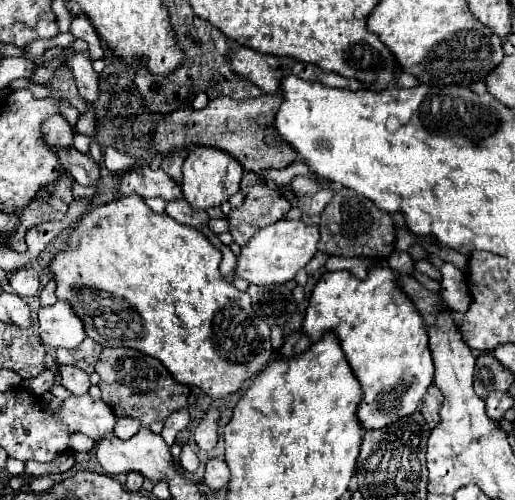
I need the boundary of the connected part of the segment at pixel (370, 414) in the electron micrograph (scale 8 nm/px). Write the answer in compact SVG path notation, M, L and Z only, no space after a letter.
M386 262L370 266L364 280L356 280L350 272L326 272L316 288L312 290L310 304L306 308L306 316L302 322L302 332L316 342L324 336L324 332L334 332L340 340L346 360L362 386L362 400L356 410L356 418L364 430L386 428L400 418L412 416L420 408L420 400L426 394L426 388L434 380L434 364L428 350L428 336L424 322L414 308L414 304L396 288L396 274L388 268Z

